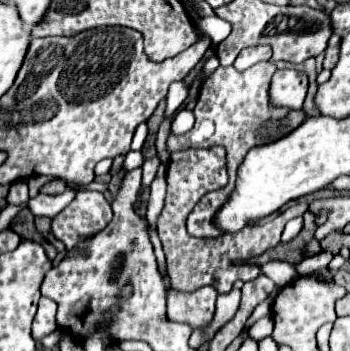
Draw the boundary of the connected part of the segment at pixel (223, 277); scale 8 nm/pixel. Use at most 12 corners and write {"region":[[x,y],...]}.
{"region":[[224,148],[174,152],[158,218],[172,286],[192,292],[254,280],[292,204],[260,226],[194,238],[186,218],[228,182]]}

